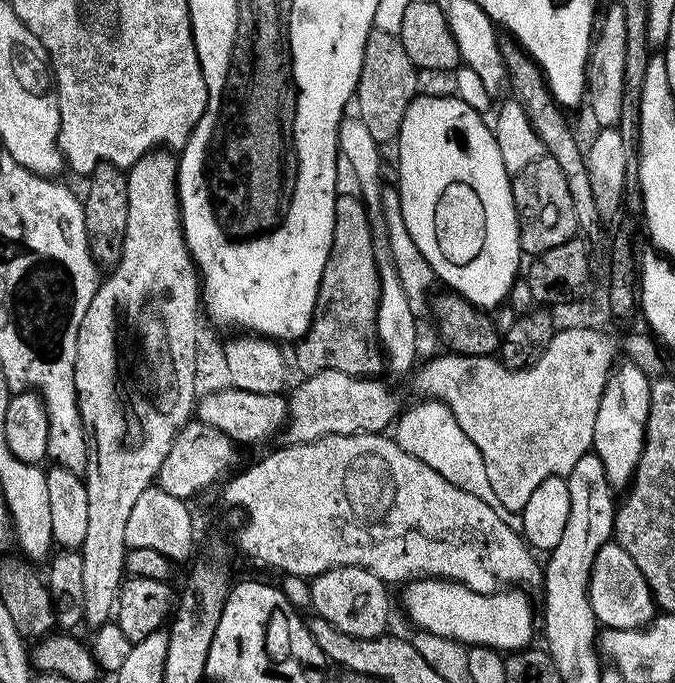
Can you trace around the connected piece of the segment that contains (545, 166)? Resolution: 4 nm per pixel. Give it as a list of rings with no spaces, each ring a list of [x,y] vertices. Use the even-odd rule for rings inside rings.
[[[543,154],[534,158],[522,170],[518,170],[511,181],[521,253],[528,255],[529,252],[529,257],[535,258],[577,235],[574,198],[570,198],[562,166],[558,166],[552,156]]]

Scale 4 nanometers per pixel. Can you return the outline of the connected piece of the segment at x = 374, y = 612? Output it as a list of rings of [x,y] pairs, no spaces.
[[[354,566],[331,568],[320,576],[311,577],[310,585],[313,594],[311,611],[330,622],[330,626],[338,626],[338,630],[354,634],[354,638],[378,638],[389,631],[388,615],[392,612],[392,604],[388,601],[390,588],[370,574],[370,570]]]

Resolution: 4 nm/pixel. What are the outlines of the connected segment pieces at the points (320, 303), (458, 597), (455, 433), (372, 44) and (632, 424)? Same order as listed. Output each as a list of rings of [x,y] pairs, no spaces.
[[[359,195],[336,198],[336,217],[330,254],[312,311],[312,321],[296,348],[296,364],[301,373],[338,370],[351,376],[375,377],[382,368],[382,353],[376,337],[376,311],[380,282],[372,245],[372,226]]]
[[[425,578],[423,580],[410,580],[403,585],[404,591],[404,612],[417,625],[419,631],[438,634],[447,629],[447,624],[453,624],[456,628],[484,628],[480,632],[478,643],[487,648],[496,648],[496,640],[508,640],[516,632],[517,649],[529,647],[532,640],[532,604],[527,600],[525,593],[520,590],[501,590],[499,592],[475,592],[464,584],[455,584],[453,580],[437,580]]]
[[[420,398],[417,401],[417,404],[410,405],[405,412],[403,409],[399,413],[394,424],[396,443],[402,446],[402,450],[414,454],[414,458],[426,462],[430,470],[438,470],[438,474],[442,474],[446,482],[454,482],[454,486],[474,494],[474,498],[482,498],[486,506],[495,508],[497,514],[504,518],[510,530],[520,532],[522,518],[519,512],[508,512],[506,506],[498,502],[494,489],[490,486],[490,478],[486,478],[486,466],[482,462],[482,454],[478,446],[474,446],[474,442],[470,442],[470,438],[462,434],[462,426],[458,426],[458,418],[454,418],[454,414],[441,400]]]
[[[373,30],[362,54],[362,70],[358,78],[354,108],[358,117],[370,130],[370,135],[380,146],[395,141],[400,134],[400,127],[406,118],[406,110],[412,105],[418,93],[416,90],[417,68],[414,62],[402,50],[400,37],[394,33]]]
[[[624,362],[621,368],[619,365],[609,376],[608,385],[604,388],[602,402],[594,418],[592,447],[596,456],[602,458],[602,466],[606,466],[606,478],[612,484],[613,489],[627,489],[633,474],[636,473],[646,434],[651,385],[649,373],[643,372],[636,364]]]

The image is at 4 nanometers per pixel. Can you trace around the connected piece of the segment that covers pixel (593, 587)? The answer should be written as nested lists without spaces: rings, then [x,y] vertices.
[[[614,540],[605,543],[594,560],[591,580],[588,583],[588,597],[597,623],[604,628],[643,628],[656,616],[655,600],[649,584],[630,554],[627,554],[626,550],[623,550]]]

